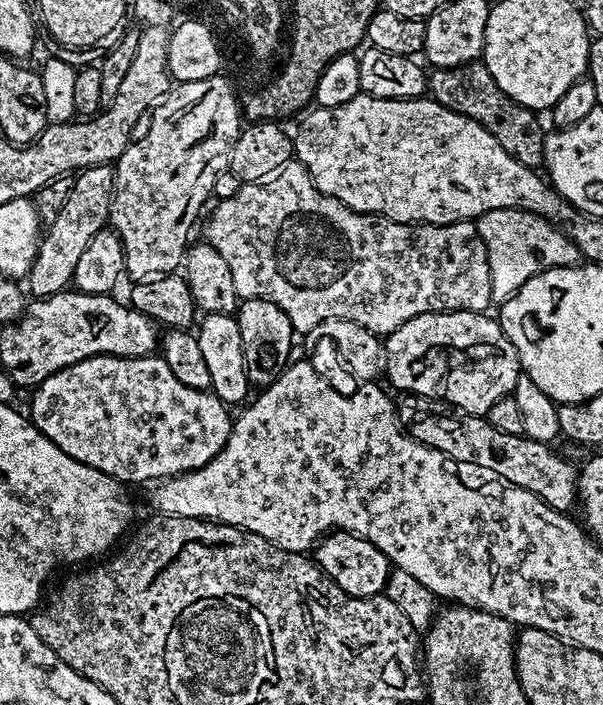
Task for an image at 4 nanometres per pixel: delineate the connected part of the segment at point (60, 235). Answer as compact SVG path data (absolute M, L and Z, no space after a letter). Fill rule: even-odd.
M96 164L75 173L72 189L68 191L66 202L62 202L62 210L58 210L58 218L54 218L54 222L40 237L36 257L26 277L27 291L32 291L33 297L52 296L69 287L74 266L78 266L78 258L82 258L82 250L86 250L90 238L105 231L109 223L113 191L114 172L107 164Z

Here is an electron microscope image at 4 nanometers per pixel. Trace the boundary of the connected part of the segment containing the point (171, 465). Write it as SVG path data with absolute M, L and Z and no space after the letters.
M160 354L95 356L50 374L50 378L36 385L31 396L31 423L36 425L37 432L50 438L53 448L60 448L70 458L94 466L121 482L155 482L201 468L226 446L232 429L229 405L211 390L194 390L178 382Z

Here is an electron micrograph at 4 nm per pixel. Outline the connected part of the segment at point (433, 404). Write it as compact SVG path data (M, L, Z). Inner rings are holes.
M418 396L418 402L420 413L416 416L410 435L422 441L427 448L445 452L452 460L459 460L461 464L475 464L478 468L494 470L494 474L501 476L506 484L513 484L522 490L530 490L541 500L546 501L555 512L567 513L569 511L568 503L571 500L573 503L574 500L578 468L577 465L572 465L566 457L559 456L552 446L532 440L526 435L502 434L502 430L494 430L494 426L490 426L490 422L485 417L471 416L470 413L459 410L449 410L443 403L426 396Z

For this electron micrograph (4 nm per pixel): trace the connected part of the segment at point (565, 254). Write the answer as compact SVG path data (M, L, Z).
M508 208L508 236L488 236L484 243L490 262L492 299L496 302L509 300L532 276L547 268L573 267L574 249L571 240L559 228L529 212Z

